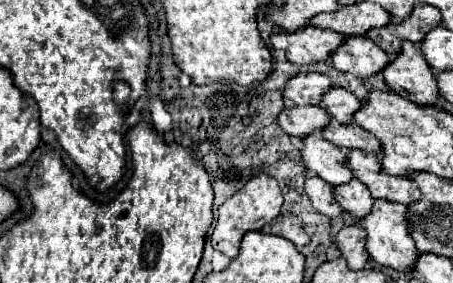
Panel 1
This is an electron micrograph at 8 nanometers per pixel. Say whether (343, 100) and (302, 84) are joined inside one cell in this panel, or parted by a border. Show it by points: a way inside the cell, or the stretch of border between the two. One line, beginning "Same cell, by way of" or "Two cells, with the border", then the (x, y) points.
Two cells, with the border (320, 106), (321, 99), (327, 94), (327, 91), (330, 91), (335, 85)

